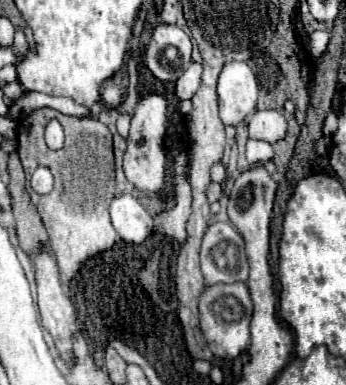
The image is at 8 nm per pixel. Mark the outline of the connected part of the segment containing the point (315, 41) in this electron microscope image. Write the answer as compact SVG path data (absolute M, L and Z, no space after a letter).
M312 32L310 34L310 42L308 42L310 54L314 58L320 58L326 52L326 48L328 48L328 40L330 40L328 32Z

